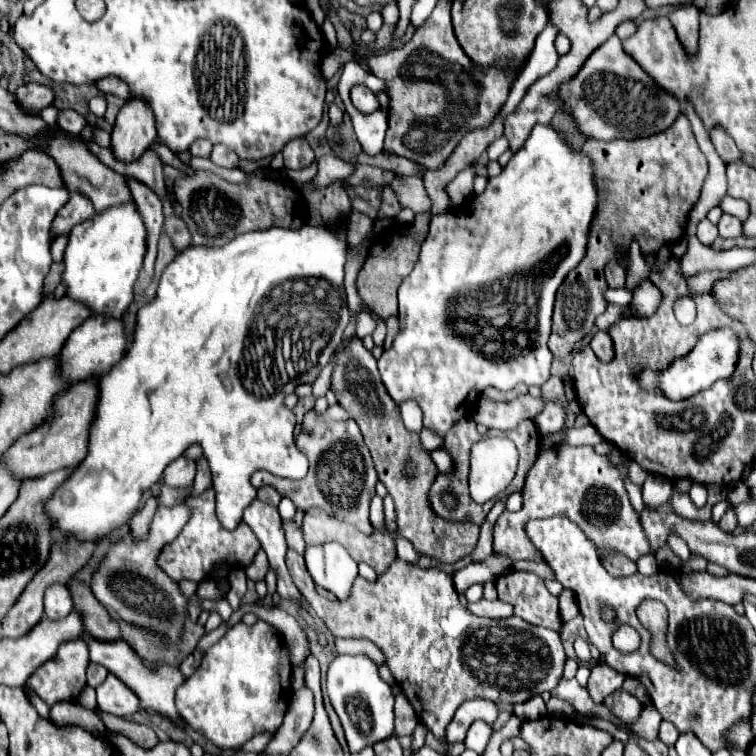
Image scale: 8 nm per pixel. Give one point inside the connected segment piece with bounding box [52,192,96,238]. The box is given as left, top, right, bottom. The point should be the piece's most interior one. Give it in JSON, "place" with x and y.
{"place":[79,208]}

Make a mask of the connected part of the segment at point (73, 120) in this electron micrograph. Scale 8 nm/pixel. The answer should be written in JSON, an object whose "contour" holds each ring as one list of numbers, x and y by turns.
{"contour":[[62,110,62,112,58,114,56,124,58,124,60,128,64,128,66,132,70,132,70,134,80,134,80,130,82,130,84,124,86,124,86,118,80,116,80,114,74,112,74,110]]}

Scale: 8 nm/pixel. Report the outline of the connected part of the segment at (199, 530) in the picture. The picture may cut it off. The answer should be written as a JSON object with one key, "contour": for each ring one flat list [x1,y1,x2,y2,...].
{"contour":[[212,488,196,498,186,496,184,502,192,506,194,514,192,514,190,522,184,526,184,530,178,534,178,538,174,542,170,542,168,546,164,546,158,556,158,566,172,580,176,580,176,582,180,582,180,580,202,582,204,578,208,578,212,574,214,564,224,564,224,566,230,566,230,570,234,570,234,568,244,568,254,560,254,554,260,548,260,542,256,542,254,532,244,522,232,532,228,532,220,526,216,512,214,512,214,490]]}

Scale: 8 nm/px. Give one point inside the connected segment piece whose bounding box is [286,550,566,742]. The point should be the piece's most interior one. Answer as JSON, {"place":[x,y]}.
{"place":[407,611]}

